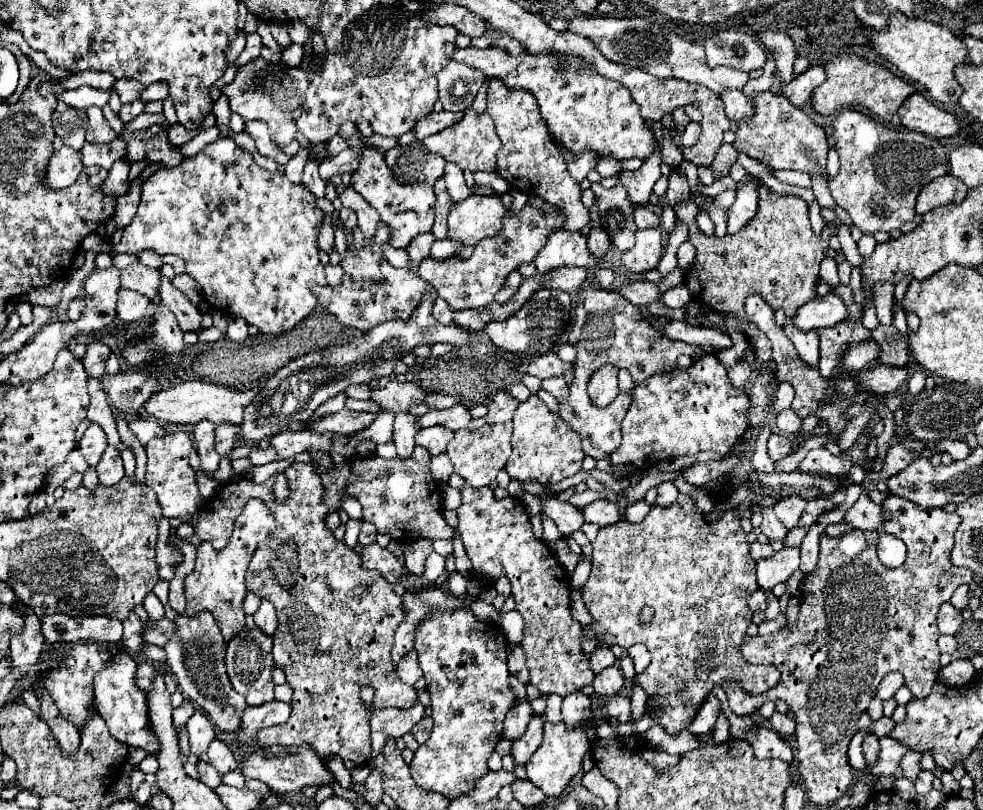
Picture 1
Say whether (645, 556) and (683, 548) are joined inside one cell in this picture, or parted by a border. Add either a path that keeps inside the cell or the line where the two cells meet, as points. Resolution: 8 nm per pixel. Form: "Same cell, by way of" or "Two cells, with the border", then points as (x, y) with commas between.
Same cell, by way of (674, 546)

